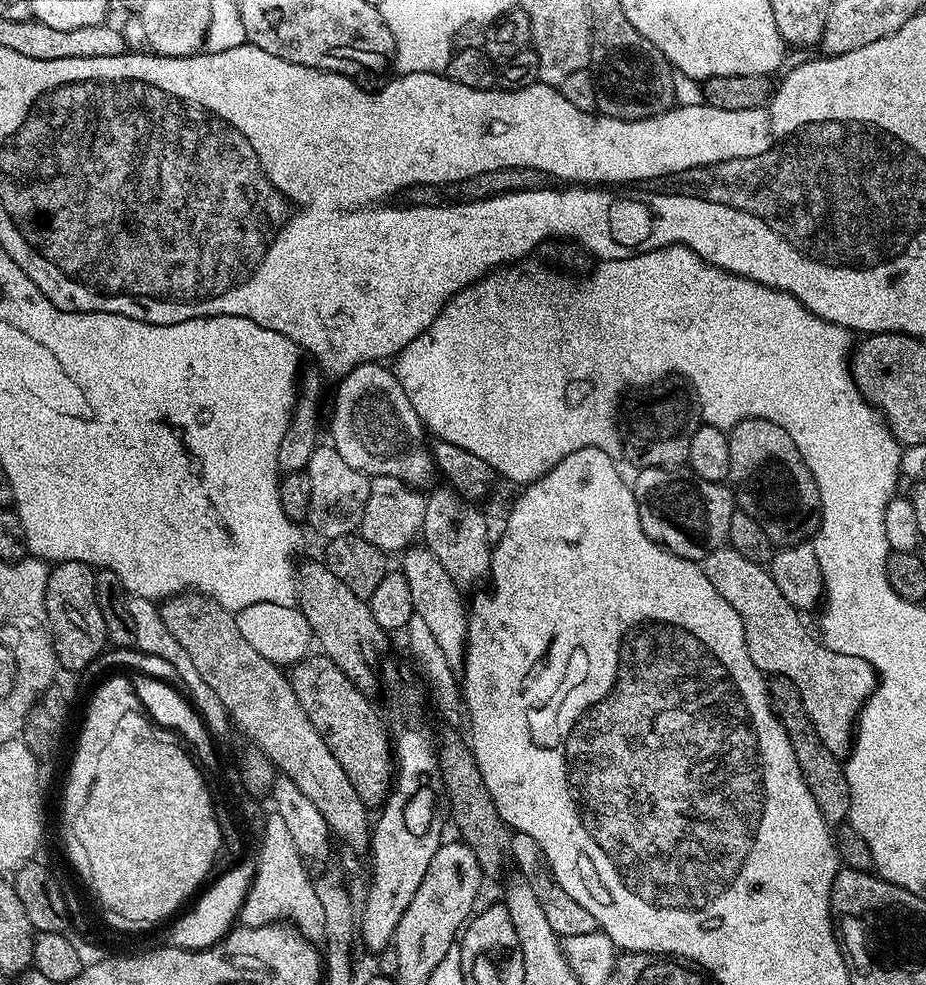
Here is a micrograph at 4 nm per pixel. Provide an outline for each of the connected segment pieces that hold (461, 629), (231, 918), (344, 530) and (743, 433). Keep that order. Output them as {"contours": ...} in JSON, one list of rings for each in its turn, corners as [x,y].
{"contours":[[[[409,547],[403,553],[402,559],[402,571],[407,585],[410,586],[415,615],[422,618],[422,622],[426,622],[430,634],[434,634],[442,655],[446,657],[446,662],[450,662],[452,669],[463,669],[464,651],[468,645],[468,608],[466,600],[460,597],[461,585],[456,584],[450,574],[446,574],[446,566],[442,566],[442,562],[434,558],[429,548]]],[[[239,861],[231,869],[219,875],[214,880],[216,882],[204,894],[202,892],[193,904],[173,921],[175,924],[169,940],[173,947],[192,951],[211,948],[231,931],[256,873],[256,864],[253,861],[246,861]]],[[[321,443],[314,450],[314,458],[310,458],[306,469],[310,474],[310,510],[306,521],[325,541],[339,536],[353,535],[362,522],[362,514],[366,506],[366,498],[370,494],[369,477],[363,472],[354,470],[342,459],[342,454],[333,448],[331,443]]],[[[749,418],[734,425],[728,432],[730,442],[730,470],[728,480],[734,493],[734,499],[739,511],[749,512],[750,515],[766,530],[766,538],[777,549],[790,548],[794,544],[802,544],[811,541],[816,535],[816,527],[820,525],[820,491],[802,458],[798,454],[798,446],[778,426],[769,420],[762,418]]]]}

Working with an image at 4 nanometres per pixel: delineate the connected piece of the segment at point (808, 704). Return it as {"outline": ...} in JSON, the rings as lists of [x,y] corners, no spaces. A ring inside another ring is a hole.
{"outline":[[[725,546],[711,552],[702,562],[702,567],[714,590],[718,590],[718,594],[722,594],[722,598],[726,598],[726,602],[730,602],[734,610],[738,610],[738,618],[742,618],[742,630],[746,634],[746,650],[750,650],[754,666],[758,666],[760,672],[785,676],[794,682],[818,738],[822,738],[826,750],[843,757],[854,743],[854,729],[860,709],[875,692],[878,683],[878,674],[870,666],[870,662],[854,658],[850,654],[838,654],[821,644],[813,633],[811,636],[800,617],[803,615],[793,604],[786,602],[786,598],[782,598],[782,590],[774,586],[774,578],[765,565],[750,562],[750,558],[742,558],[738,550]]]}

